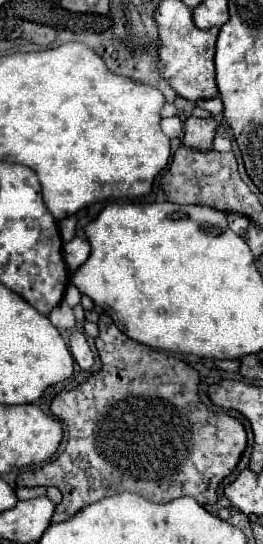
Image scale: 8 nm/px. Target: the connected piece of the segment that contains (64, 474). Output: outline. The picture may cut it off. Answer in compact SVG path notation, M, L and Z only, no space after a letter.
M102 315L100 321L98 321L98 327L100 327L100 335L96 339L96 349L98 349L98 355L102 359L102 367L98 373L90 375L90 379L82 385L78 385L76 389L72 391L66 391L66 393L58 393L50 405L50 411L56 419L64 421L66 427L68 427L68 443L66 443L66 449L62 451L62 455L58 455L54 461L42 465L42 467L36 467L32 471L22 471L18 475L18 487L38 487L38 485L44 485L44 487L50 487L50 485L56 485L60 491L62 491L62 503L56 505L56 513L52 517L52 523L62 523L66 519L70 519L72 515L76 515L78 511L82 511L86 505L90 503L96 503L108 495L114 495L114 493L122 493L122 491L130 491L130 493L138 493L142 495L144 499L148 501L154 501L154 503L166 503L166 501L172 501L176 497L194 497L200 505L208 505L208 503L216 503L216 489L220 485L220 481L224 477L228 477L234 467L238 465L244 449L246 449L246 431L244 431L244 425L230 417L230 415L224 415L224 413L214 413L210 411L206 405L202 405L200 397L198 397L198 373L184 361L176 359L176 357L170 357L162 351L156 351L156 349L150 349L146 345L140 345L132 339L128 339L116 325L114 321L110 319L110 315Z

